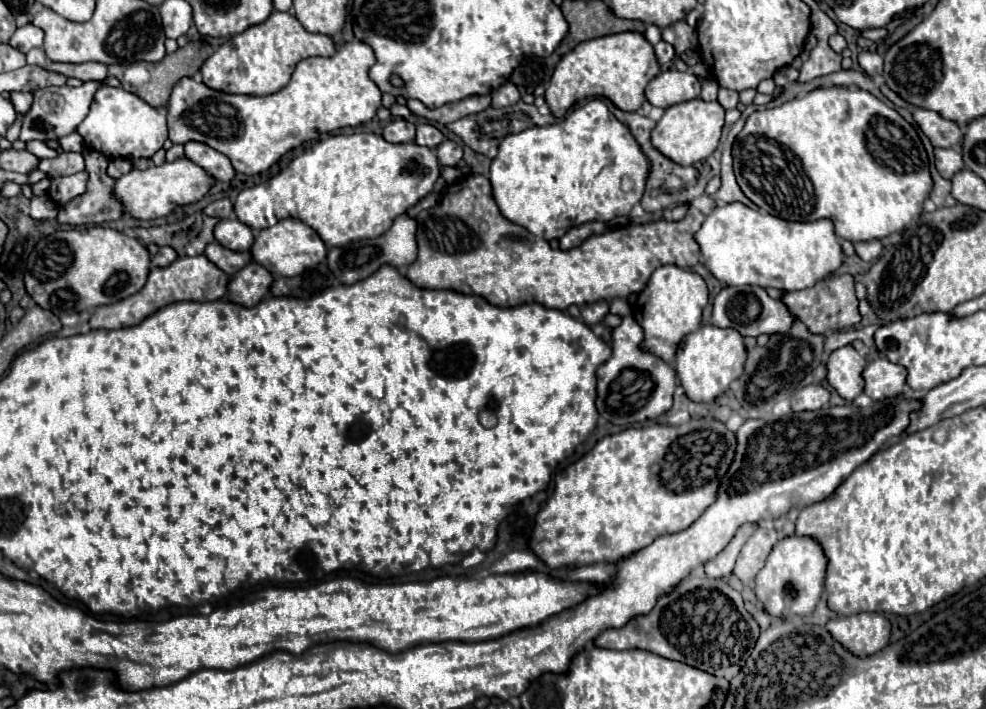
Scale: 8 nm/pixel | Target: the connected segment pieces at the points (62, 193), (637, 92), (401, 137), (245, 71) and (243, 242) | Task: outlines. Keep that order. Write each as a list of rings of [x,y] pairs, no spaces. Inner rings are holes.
[[[81,171],[81,173],[71,175],[71,177],[59,177],[57,181],[53,179],[51,189],[49,189],[49,197],[53,201],[57,201],[59,205],[65,205],[71,199],[75,199],[77,195],[85,193],[85,189],[87,189],[87,173]]]
[[[627,31],[619,35],[589,39],[561,57],[545,91],[545,101],[555,117],[565,117],[565,113],[575,103],[581,103],[589,97],[605,97],[611,99],[621,111],[637,111],[645,103],[647,83],[657,73],[659,63],[653,45],[641,33]]]
[[[395,117],[385,125],[383,137],[391,143],[413,143],[415,141],[415,125],[401,117]]]
[[[273,11],[267,21],[249,27],[247,31],[225,41],[201,67],[203,83],[211,89],[241,95],[271,95],[283,89],[295,65],[307,57],[331,57],[335,43],[329,35],[309,33],[291,13]]]
[[[221,219],[215,225],[215,241],[231,251],[249,251],[253,243],[253,231],[239,219]]]

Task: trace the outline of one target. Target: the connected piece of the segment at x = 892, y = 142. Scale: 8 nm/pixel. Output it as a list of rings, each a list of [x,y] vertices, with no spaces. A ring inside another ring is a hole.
[[[817,77],[813,79],[813,81],[807,83],[793,83],[793,87],[785,87],[782,89],[781,93],[774,98],[770,103],[774,103],[773,107],[763,108],[763,111],[755,111],[755,113],[751,113],[749,117],[747,117],[747,123],[745,123],[745,127],[743,127],[743,131],[737,135],[737,139],[735,139],[735,143],[733,143],[733,161],[735,161],[735,177],[737,177],[737,183],[739,183],[739,187],[741,187],[741,191],[757,205],[757,207],[761,207],[763,211],[767,211],[767,213],[771,213],[771,215],[775,215],[775,217],[781,217],[781,219],[787,219],[787,221],[817,221],[817,219],[831,219],[833,221],[833,225],[835,225],[835,235],[839,237],[839,239],[847,239],[847,241],[851,241],[851,243],[857,243],[857,241],[873,241],[873,239],[883,239],[883,237],[887,237],[887,235],[891,235],[891,233],[895,233],[895,231],[899,231],[899,229],[903,229],[913,217],[917,217],[921,211],[923,211],[923,201],[927,199],[927,195],[931,193],[931,189],[933,189],[933,179],[931,179],[931,175],[929,175],[929,161],[927,161],[927,153],[925,153],[925,147],[923,147],[923,143],[921,143],[921,139],[919,139],[919,135],[917,135],[917,131],[893,109],[893,107],[889,107],[889,105],[885,105],[883,101],[879,101],[875,95],[871,95],[869,91],[863,91],[863,89],[859,89],[858,87],[837,87],[837,85],[826,85],[826,83],[815,83],[817,79],[821,79],[821,77]],[[799,161],[801,161],[801,165],[803,165],[803,171],[805,171],[805,175],[811,179],[811,183],[813,185],[799,185]]]

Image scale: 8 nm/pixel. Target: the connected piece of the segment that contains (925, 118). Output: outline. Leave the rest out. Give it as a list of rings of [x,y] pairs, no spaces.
[[[913,107],[911,113],[919,129],[931,139],[933,147],[959,147],[961,145],[963,133],[953,121],[947,121],[939,113],[921,109],[921,107]]]

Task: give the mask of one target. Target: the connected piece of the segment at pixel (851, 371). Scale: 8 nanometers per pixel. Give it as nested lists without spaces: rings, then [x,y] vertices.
[[[851,347],[835,349],[827,359],[827,381],[837,389],[837,393],[853,401],[857,395],[863,393],[863,369],[867,361]]]

